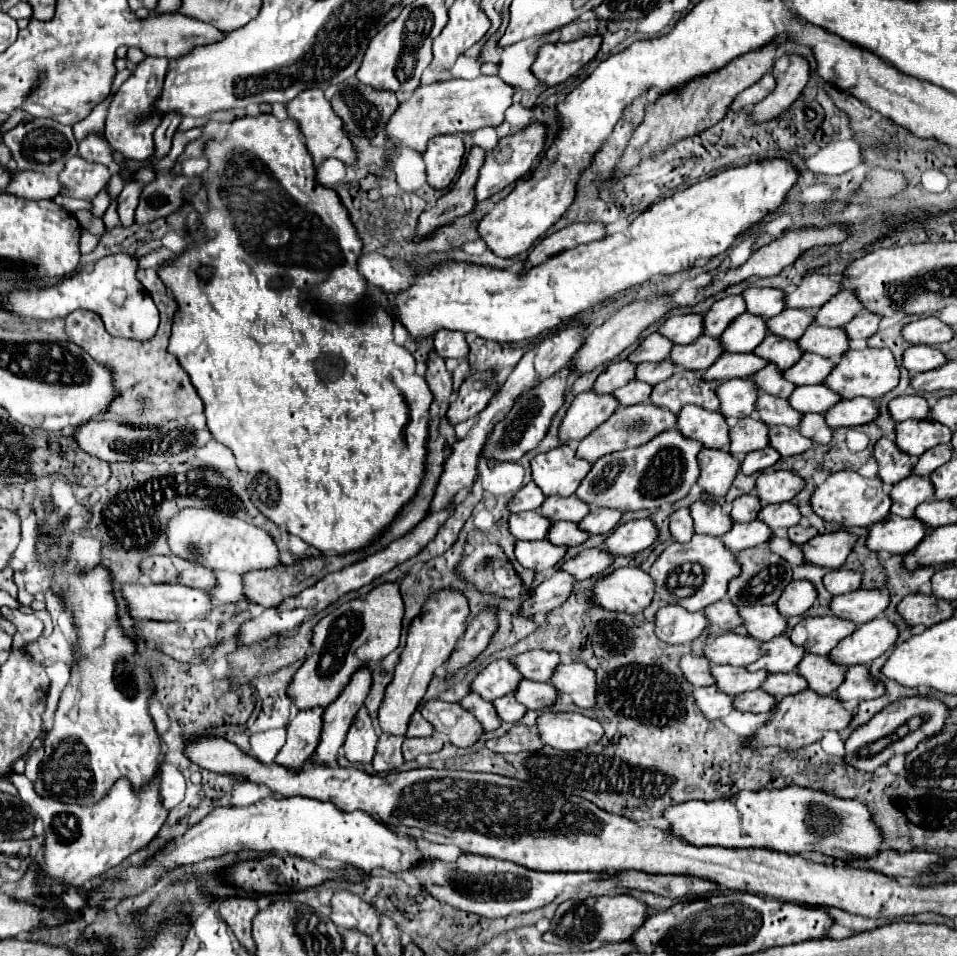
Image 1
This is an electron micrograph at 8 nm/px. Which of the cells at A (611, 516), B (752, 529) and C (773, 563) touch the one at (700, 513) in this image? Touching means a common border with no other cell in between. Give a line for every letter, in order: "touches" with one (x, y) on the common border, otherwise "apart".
A: apart
B: touches (729, 530)
C: apart

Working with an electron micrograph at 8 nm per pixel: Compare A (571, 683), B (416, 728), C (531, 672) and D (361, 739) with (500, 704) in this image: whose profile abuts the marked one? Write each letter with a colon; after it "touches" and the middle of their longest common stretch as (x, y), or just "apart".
A: apart
B: apart
C: apart
D: apart

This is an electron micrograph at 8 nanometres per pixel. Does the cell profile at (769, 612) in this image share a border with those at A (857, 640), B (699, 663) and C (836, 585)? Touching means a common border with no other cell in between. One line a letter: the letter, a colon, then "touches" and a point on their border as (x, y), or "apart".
A: apart
B: apart
C: apart

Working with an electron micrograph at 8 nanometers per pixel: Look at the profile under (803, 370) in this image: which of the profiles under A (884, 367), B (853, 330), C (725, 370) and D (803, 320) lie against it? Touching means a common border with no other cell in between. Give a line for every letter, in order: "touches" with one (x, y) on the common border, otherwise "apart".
A: touches (829, 372)
B: apart
C: apart
D: apart

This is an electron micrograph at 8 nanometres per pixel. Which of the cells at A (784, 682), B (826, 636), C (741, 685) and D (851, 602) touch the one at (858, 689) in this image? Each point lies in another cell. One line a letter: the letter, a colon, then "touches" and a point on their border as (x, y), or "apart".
A: apart
B: apart
C: apart
D: apart

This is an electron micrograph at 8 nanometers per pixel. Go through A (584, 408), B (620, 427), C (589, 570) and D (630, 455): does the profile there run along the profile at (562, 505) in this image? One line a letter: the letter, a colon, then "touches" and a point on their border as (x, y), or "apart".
A: apart
B: apart
C: apart
D: touches (582, 500)

